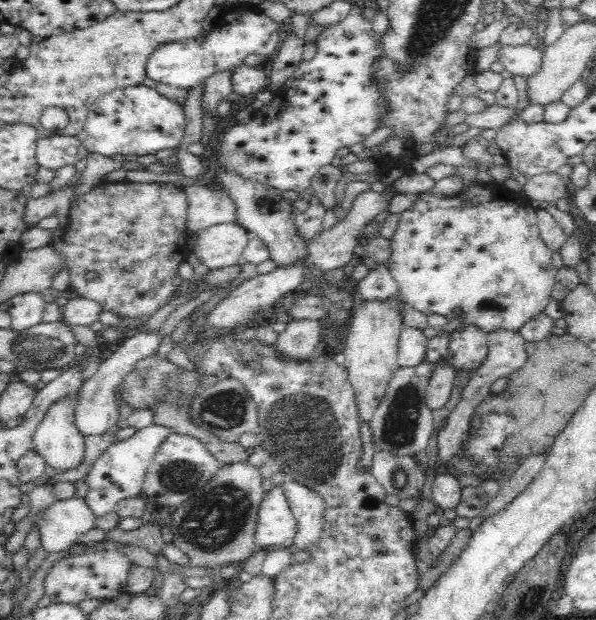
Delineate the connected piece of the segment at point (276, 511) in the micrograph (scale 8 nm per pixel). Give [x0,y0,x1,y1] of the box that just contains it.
[254,485,297,547]

